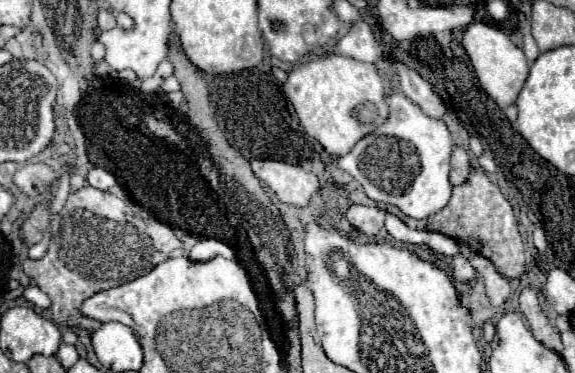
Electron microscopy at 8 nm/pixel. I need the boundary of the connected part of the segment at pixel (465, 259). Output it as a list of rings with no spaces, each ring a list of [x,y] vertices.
[[[459,244],[459,246],[461,246],[463,256],[455,256],[451,260],[451,264],[453,264],[453,280],[461,282],[461,284],[469,284],[475,278],[475,270],[469,264],[469,258],[473,256],[473,252],[463,244]]]

